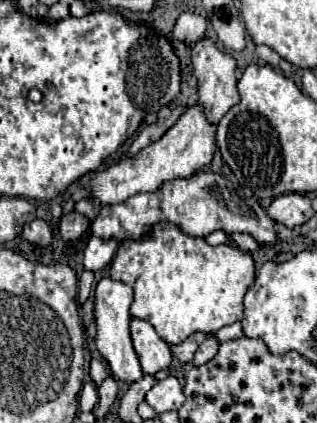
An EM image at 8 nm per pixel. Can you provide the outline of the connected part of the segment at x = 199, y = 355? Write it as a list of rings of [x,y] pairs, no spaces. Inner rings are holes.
[[[214,334],[206,336],[206,340],[204,340],[204,342],[200,344],[200,348],[196,350],[194,366],[200,366],[200,364],[206,364],[208,360],[212,360],[212,358],[216,356],[216,352],[218,352],[218,346],[220,346],[220,342],[218,342],[218,338],[216,338]]]

